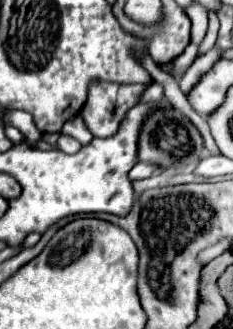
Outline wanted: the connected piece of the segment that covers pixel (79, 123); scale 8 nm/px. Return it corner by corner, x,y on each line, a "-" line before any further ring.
73,115
73,117
63,125
61,133
69,135
69,137
75,137
81,145
87,145
87,143
93,139
93,135
91,135
91,131
87,131
87,125
83,123
83,117
81,117
81,115

